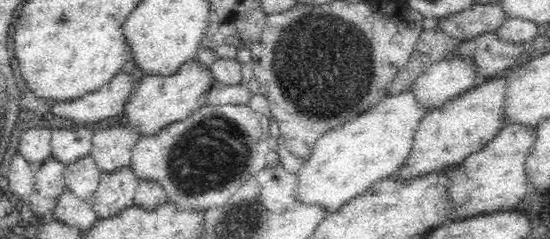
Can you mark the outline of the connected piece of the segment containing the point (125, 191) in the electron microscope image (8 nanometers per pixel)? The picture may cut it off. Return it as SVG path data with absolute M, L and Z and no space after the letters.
M122 167L116 173L102 174L97 190L88 201L97 219L108 220L132 207L139 183L129 167Z

